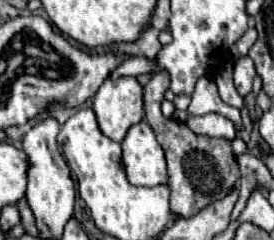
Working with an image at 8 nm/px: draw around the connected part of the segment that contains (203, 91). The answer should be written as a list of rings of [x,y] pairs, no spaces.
[[[200,77],[200,81],[196,81],[196,89],[192,93],[188,115],[206,115],[206,113],[212,113],[212,111],[232,119],[236,129],[240,129],[240,111],[236,107],[222,103],[212,77]]]

